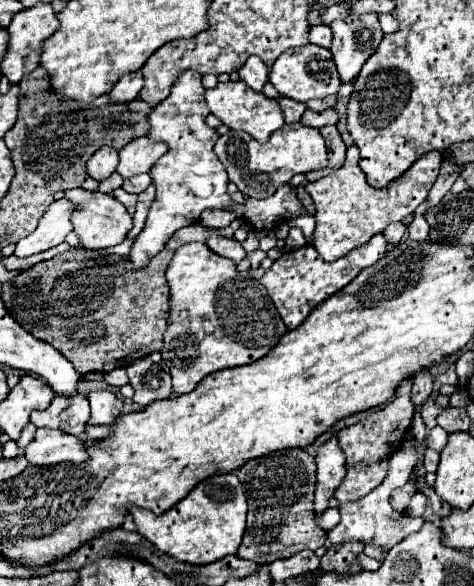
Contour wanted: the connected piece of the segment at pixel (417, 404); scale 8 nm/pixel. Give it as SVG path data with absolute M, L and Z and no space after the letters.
M422 371L420 375L414 377L414 385L412 385L414 409L420 411L422 405L430 399L430 395L432 395L432 377L430 377L430 371Z

